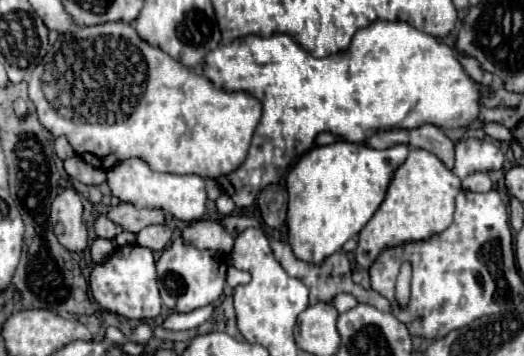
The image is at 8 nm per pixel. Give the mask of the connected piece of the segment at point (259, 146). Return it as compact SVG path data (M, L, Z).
M403 21L371 23L353 35L353 45L349 49L325 59L309 55L285 33L275 33L271 37L247 35L209 51L203 63L203 77L207 77L217 89L229 93L245 91L263 103L263 117L253 135L247 159L237 171L217 177L221 189L237 207L253 205L257 193L263 189L265 175L267 181L271 177L279 181L287 175L293 163L311 151L319 133L329 131L351 143L363 143L367 135L373 135L379 129L413 129L423 123L443 129L467 127L479 113L479 91L453 55L453 49L427 33L415 31L415 27Z

